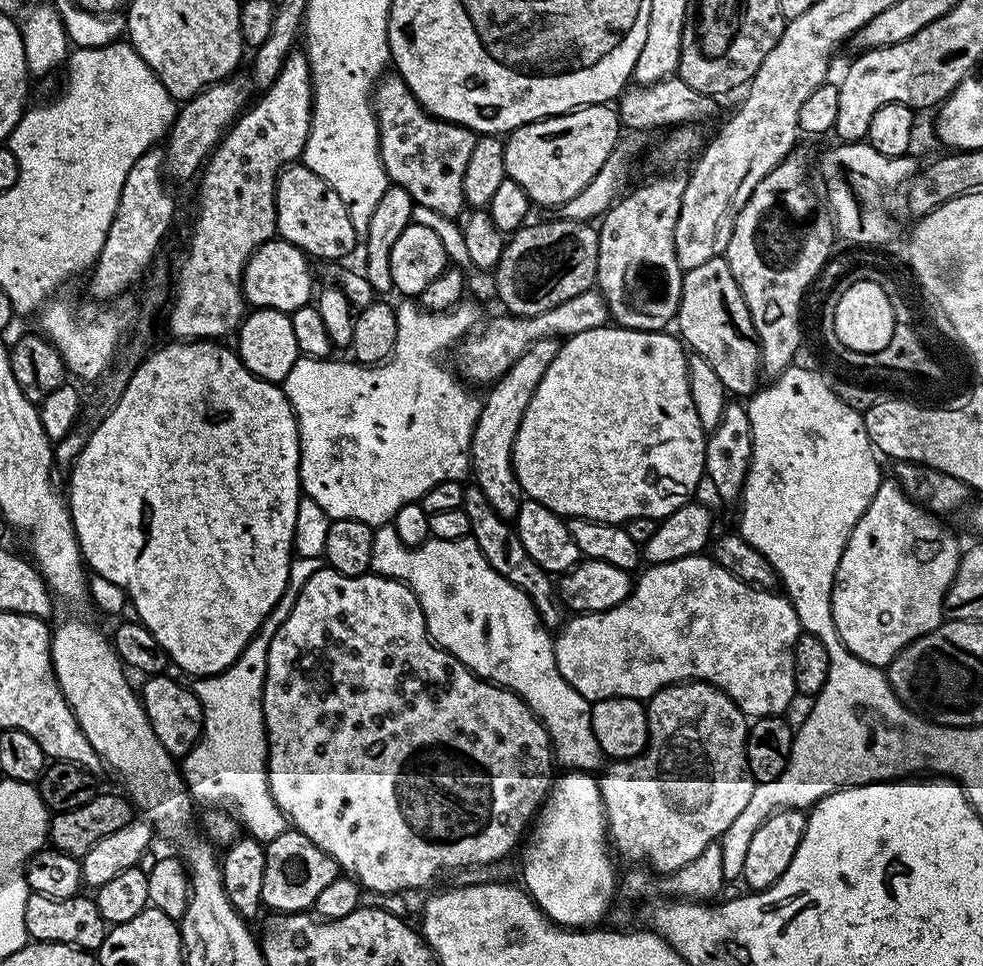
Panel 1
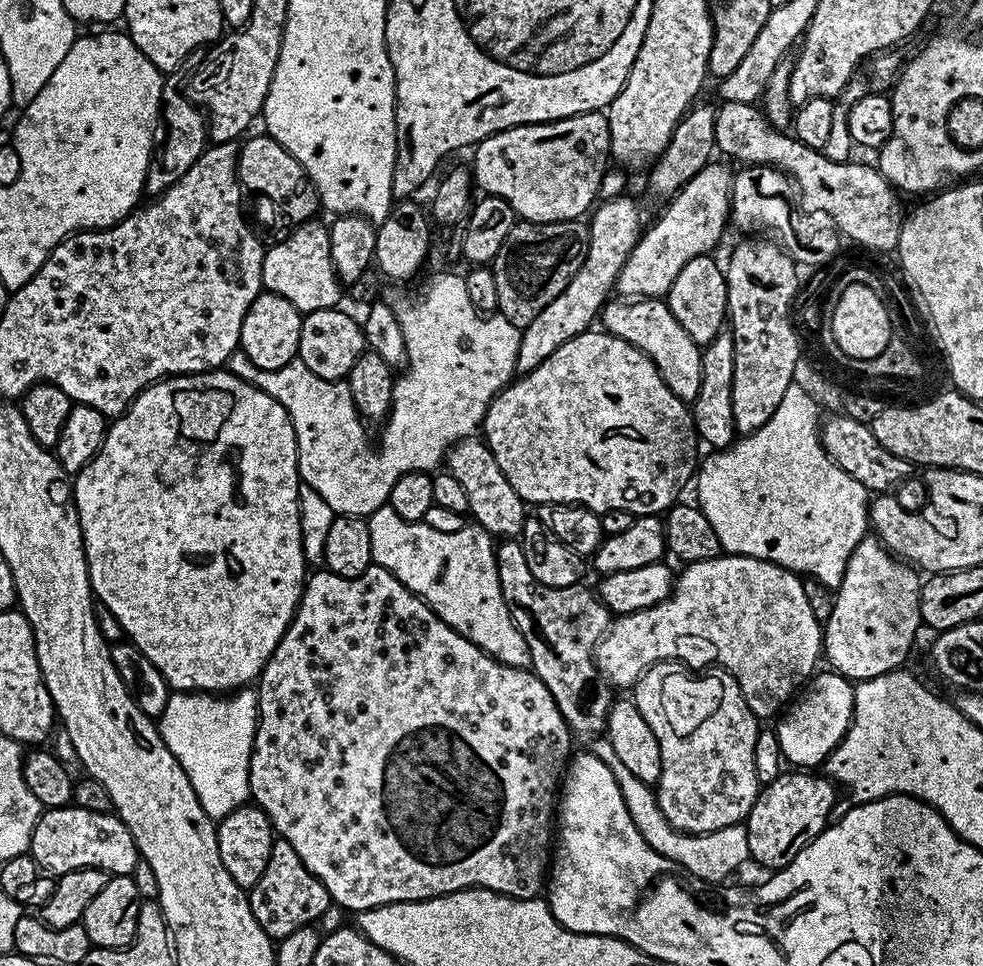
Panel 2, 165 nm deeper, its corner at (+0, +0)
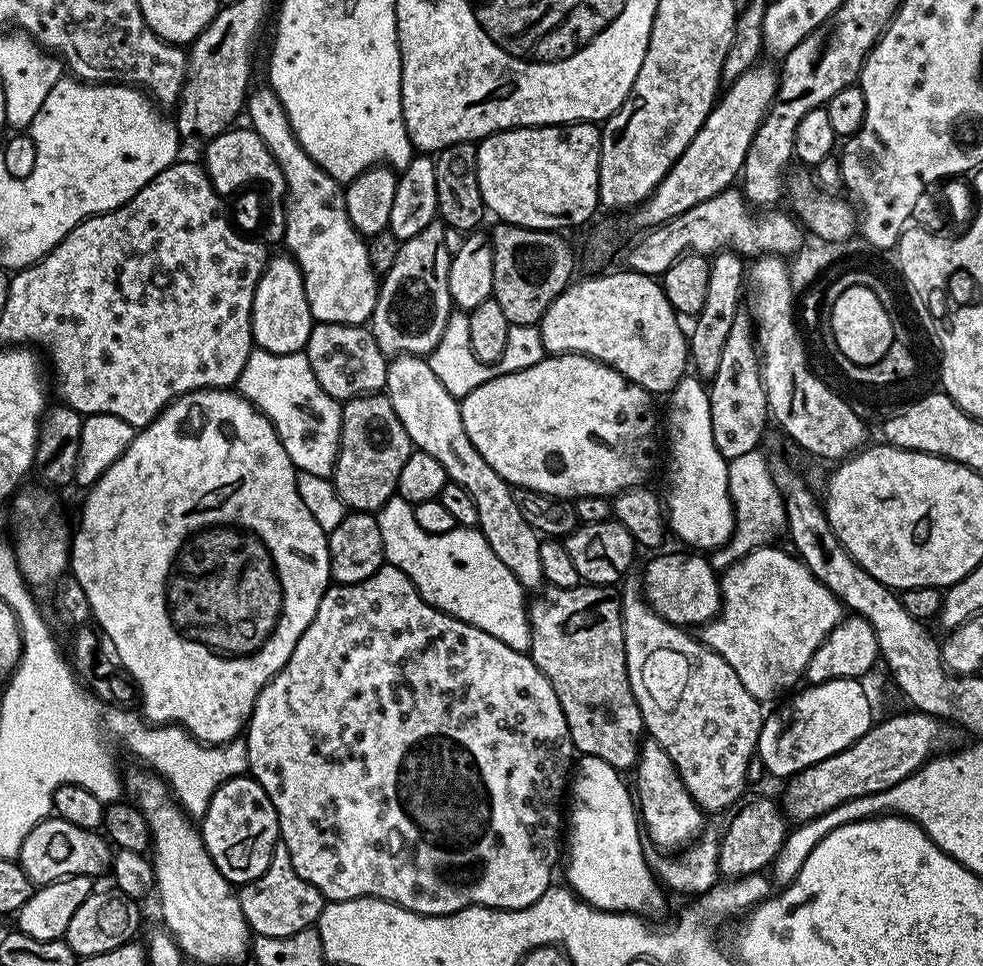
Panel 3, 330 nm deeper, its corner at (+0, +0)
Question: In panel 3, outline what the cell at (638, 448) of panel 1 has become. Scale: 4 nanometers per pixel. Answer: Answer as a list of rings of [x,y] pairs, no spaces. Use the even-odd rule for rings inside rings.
[[[562,352],[559,354],[545,355],[534,366],[523,368],[517,372],[505,372],[493,375],[491,380],[482,382],[470,394],[466,394],[460,400],[460,413],[462,414],[462,426],[466,426],[466,434],[470,442],[494,466],[494,470],[513,489],[526,488],[530,492],[541,492],[543,496],[555,496],[557,498],[579,498],[582,496],[607,496],[609,498],[617,492],[624,492],[627,488],[638,488],[645,483],[644,480],[652,472],[656,460],[656,404],[653,393],[630,382],[618,370],[606,366],[589,356],[574,354],[573,352]]]

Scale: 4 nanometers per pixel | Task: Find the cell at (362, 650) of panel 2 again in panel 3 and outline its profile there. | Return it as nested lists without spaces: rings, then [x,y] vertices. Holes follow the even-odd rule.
[[[385,562],[374,575],[362,582],[357,584],[333,583],[326,589],[324,597],[318,602],[318,610],[314,614],[310,626],[306,626],[302,638],[298,638],[298,646],[294,646],[294,650],[288,661],[282,666],[282,670],[278,670],[278,674],[274,674],[272,681],[258,694],[252,716],[246,725],[246,743],[248,746],[248,772],[253,780],[260,783],[262,790],[266,790],[270,802],[274,802],[274,810],[278,814],[280,823],[280,840],[290,850],[290,862],[294,862],[294,870],[298,870],[298,874],[302,874],[302,878],[309,880],[324,895],[325,901],[353,900],[363,896],[373,896],[379,900],[388,900],[392,904],[397,904],[423,916],[449,916],[451,912],[473,906],[525,908],[538,902],[538,898],[542,898],[542,894],[546,894],[546,890],[553,887],[552,871],[555,868],[557,871],[558,861],[562,856],[560,808],[562,812],[562,801],[565,799],[566,789],[570,784],[570,773],[574,768],[574,749],[570,730],[566,726],[566,714],[562,714],[558,694],[554,694],[554,686],[544,677],[542,670],[538,670],[538,666],[527,651],[506,646],[506,642],[498,642],[498,638],[486,634],[486,630],[478,630],[478,626],[470,626],[450,614],[439,612],[437,608],[430,606],[420,597],[414,582],[410,582],[410,578],[406,578],[406,574],[402,574],[402,570],[398,570],[390,563]]]

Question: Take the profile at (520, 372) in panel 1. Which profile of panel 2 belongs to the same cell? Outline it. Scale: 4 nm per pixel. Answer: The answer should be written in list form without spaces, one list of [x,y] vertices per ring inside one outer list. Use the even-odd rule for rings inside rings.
[[[628,194],[616,196],[595,205],[591,213],[592,221],[588,224],[588,249],[580,260],[580,269],[566,282],[566,290],[554,298],[542,310],[538,310],[538,318],[530,322],[521,331],[518,358],[516,359],[517,373],[527,374],[530,370],[538,370],[558,346],[570,342],[578,334],[589,331],[592,324],[597,323],[605,304],[609,303],[616,287],[616,279],[634,246],[642,235],[640,224],[640,204],[631,200]]]

